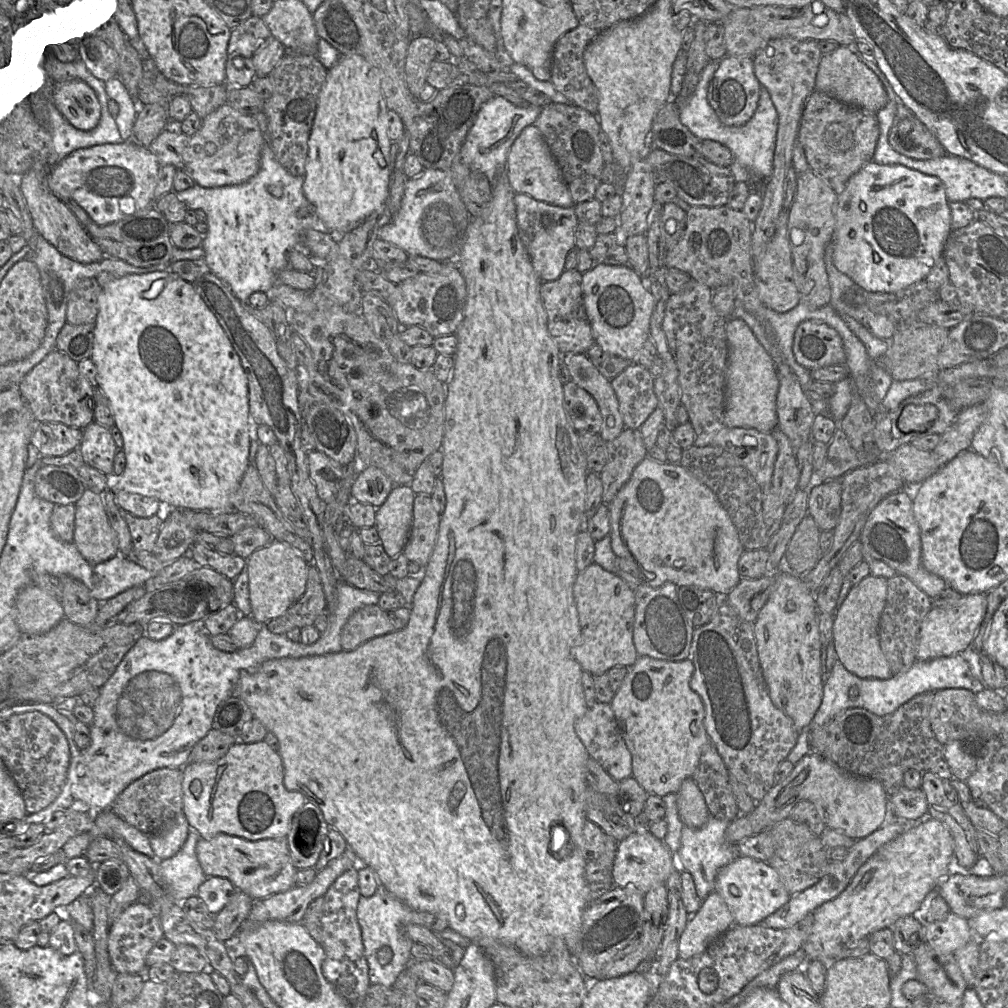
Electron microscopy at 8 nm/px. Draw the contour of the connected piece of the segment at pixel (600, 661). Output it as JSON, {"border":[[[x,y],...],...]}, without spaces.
{"border":[[[594,562],[584,571],[578,572],[573,586],[573,595],[579,615],[580,634],[571,648],[572,657],[583,671],[592,676],[602,675],[614,667],[631,667],[639,657],[633,642],[635,622],[635,592],[619,576],[607,572]]]}

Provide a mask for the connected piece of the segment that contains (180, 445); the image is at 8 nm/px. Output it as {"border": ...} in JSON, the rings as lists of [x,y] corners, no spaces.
{"border":[[[156,271],[118,276],[105,286],[98,296],[98,312],[94,323],[94,339],[90,358],[96,366],[96,382],[107,398],[114,425],[123,438],[126,463],[124,471],[110,490],[114,494],[124,490],[125,484],[140,486],[143,493],[156,498],[164,508],[191,509],[210,515],[234,511],[230,496],[237,489],[249,464],[251,440],[256,440],[254,425],[249,415],[249,391],[240,358],[215,315],[207,307],[193,285],[171,271]]]}

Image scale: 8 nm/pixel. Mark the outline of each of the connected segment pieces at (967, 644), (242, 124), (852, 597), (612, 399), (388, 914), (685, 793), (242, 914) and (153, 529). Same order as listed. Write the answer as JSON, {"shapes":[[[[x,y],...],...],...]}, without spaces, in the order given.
{"shapes":[[[[985,593],[966,594],[958,599],[951,599],[940,607],[930,609],[921,623],[917,646],[916,660],[929,661],[941,657],[961,654],[971,648],[972,641],[987,611]]],[[[224,104],[204,117],[193,135],[181,133],[175,123],[170,123],[148,149],[160,164],[171,164],[191,177],[195,184],[214,188],[241,184],[254,176],[260,168],[263,145],[264,137],[257,120]]],[[[868,575],[850,588],[839,610],[833,614],[833,642],[844,667],[860,678],[889,679],[892,672],[879,643],[879,622],[887,597],[887,579]]],[[[570,352],[563,354],[563,356],[564,364],[570,371],[572,382],[586,390],[599,406],[603,418],[600,432],[602,441],[614,440],[626,427],[611,381],[599,372],[586,353]]],[[[379,884],[377,891],[372,896],[361,895],[357,908],[357,919],[362,931],[371,984],[392,987],[412,958],[411,948],[414,942],[403,934],[403,927],[408,924],[418,924],[432,930],[436,916],[410,908]]],[[[686,778],[676,795],[679,817],[684,826],[693,829],[703,827],[710,818],[710,812],[694,778]]],[[[237,890],[227,905],[215,915],[212,930],[220,941],[227,941],[243,927],[253,903],[254,900],[247,894]]],[[[121,510],[121,515],[128,526],[132,547],[141,551],[152,552],[164,523],[163,514],[140,518]]]]}

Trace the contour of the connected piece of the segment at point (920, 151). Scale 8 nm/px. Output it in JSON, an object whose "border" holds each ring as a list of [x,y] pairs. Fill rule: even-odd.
{"border":[[[914,114],[895,116],[888,140],[894,150],[913,159],[934,159],[947,154],[936,136]]]}

